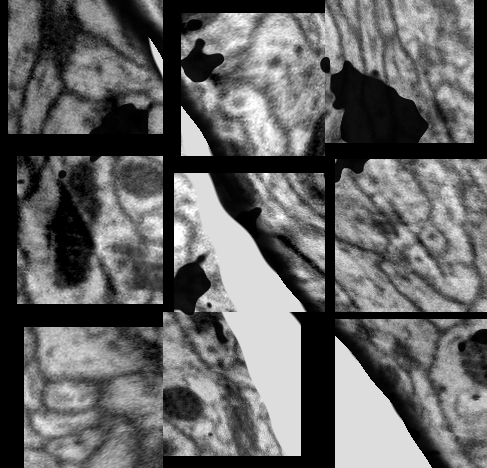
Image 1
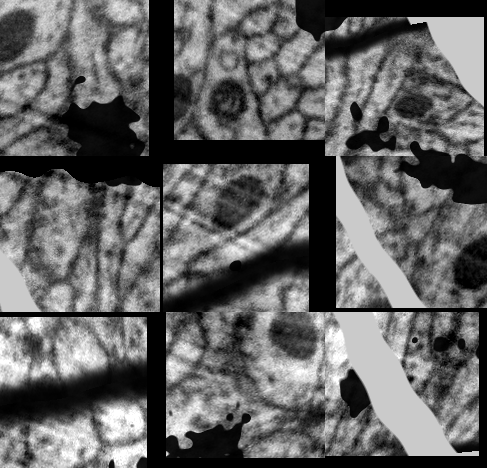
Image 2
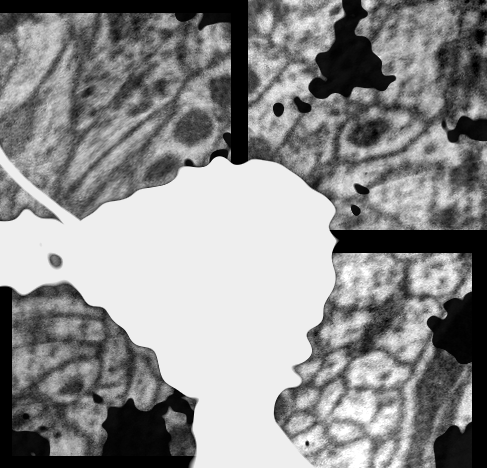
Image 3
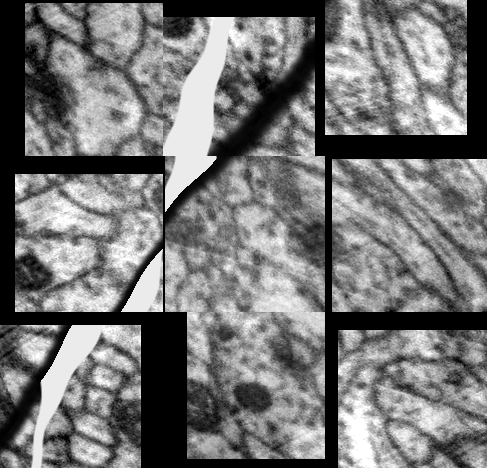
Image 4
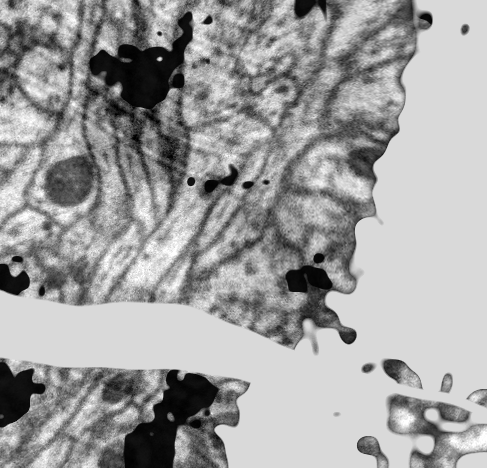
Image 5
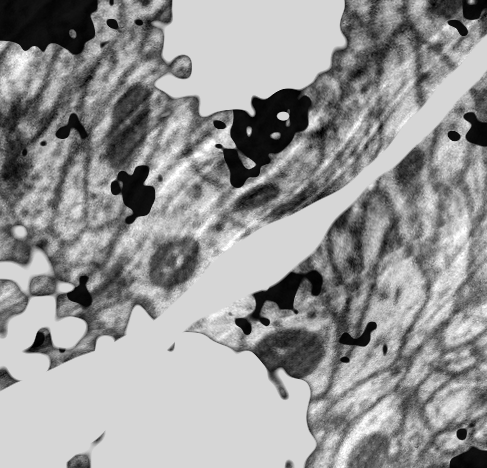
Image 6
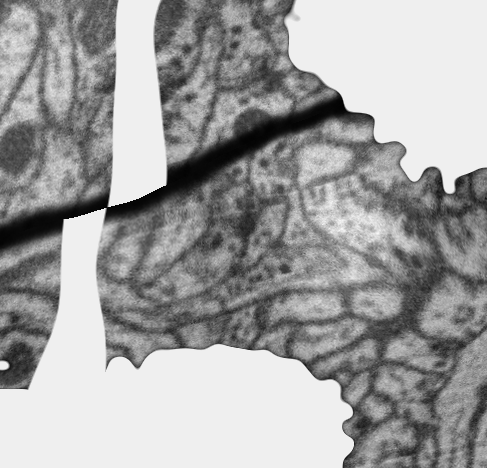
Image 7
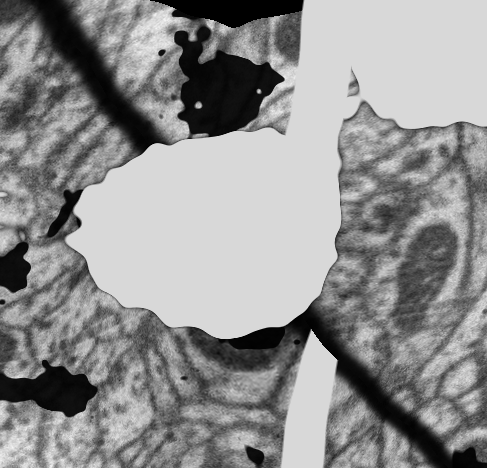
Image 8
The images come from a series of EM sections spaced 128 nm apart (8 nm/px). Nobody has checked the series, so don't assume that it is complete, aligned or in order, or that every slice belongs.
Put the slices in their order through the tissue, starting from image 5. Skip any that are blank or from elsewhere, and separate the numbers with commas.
5, 7, 3, 4, 2, 1, 8, 6

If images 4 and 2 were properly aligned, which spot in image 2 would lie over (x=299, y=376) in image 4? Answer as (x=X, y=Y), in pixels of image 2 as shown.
(x=436, y=236)

